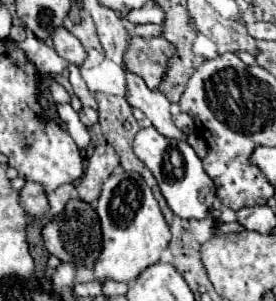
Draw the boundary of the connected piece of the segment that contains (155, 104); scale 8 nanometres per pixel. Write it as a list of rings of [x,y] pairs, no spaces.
[[[125,69],[125,77],[127,77],[127,101],[131,107],[141,109],[151,123],[157,127],[157,131],[165,137],[181,137],[181,131],[175,127],[175,123],[171,121],[171,113],[169,113],[169,101],[161,91],[153,91],[145,85],[145,81],[131,73],[129,69]]]

